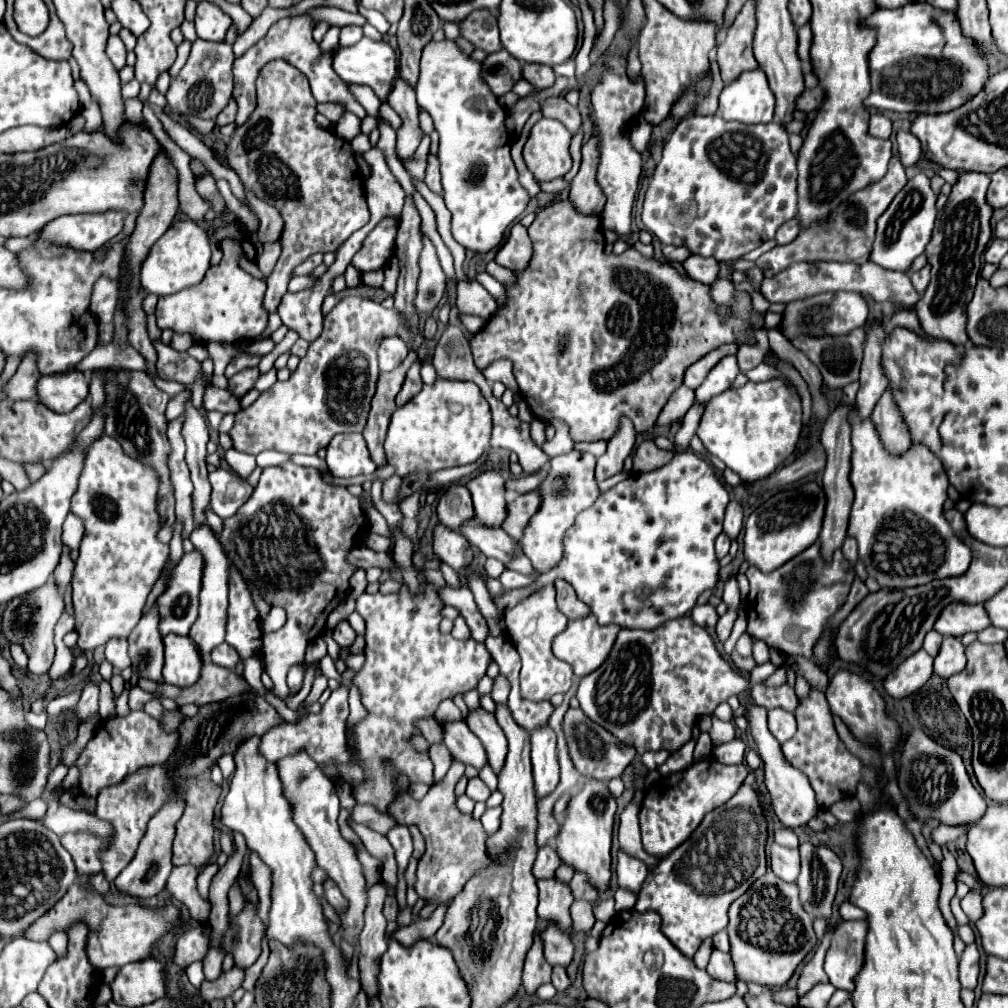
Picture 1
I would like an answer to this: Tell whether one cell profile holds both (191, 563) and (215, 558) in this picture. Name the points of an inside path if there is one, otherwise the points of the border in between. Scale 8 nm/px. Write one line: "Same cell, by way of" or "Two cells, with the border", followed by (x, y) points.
Two cells, with the border (189, 635), (190, 628), (196, 621), (197, 615), (199, 615), (199, 595), (202, 589), (205, 566), (204, 557), (195, 549)

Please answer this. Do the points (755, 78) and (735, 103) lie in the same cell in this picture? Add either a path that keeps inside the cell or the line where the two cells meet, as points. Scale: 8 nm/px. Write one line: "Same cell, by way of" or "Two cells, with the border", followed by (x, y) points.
Same cell, by way of (745, 90)

